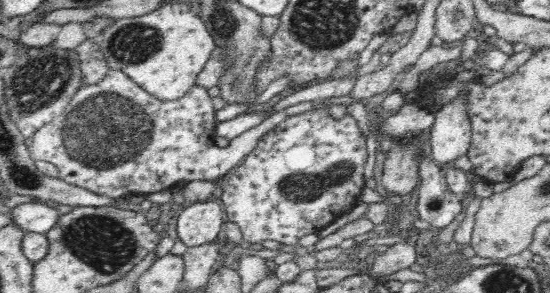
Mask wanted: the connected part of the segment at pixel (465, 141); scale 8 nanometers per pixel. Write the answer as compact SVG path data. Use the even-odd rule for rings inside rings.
M459 95L457 99L445 103L435 114L435 120L429 131L430 156L439 165L459 159L468 152L471 145L471 122L466 114L466 97Z

